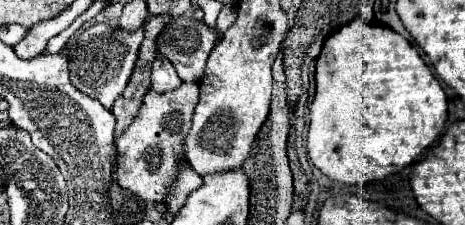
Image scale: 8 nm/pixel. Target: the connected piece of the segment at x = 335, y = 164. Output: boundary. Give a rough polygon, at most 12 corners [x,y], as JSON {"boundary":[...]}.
{"boundary":[[355,18],[317,60],[307,154],[399,174],[447,98],[397,32]]}

